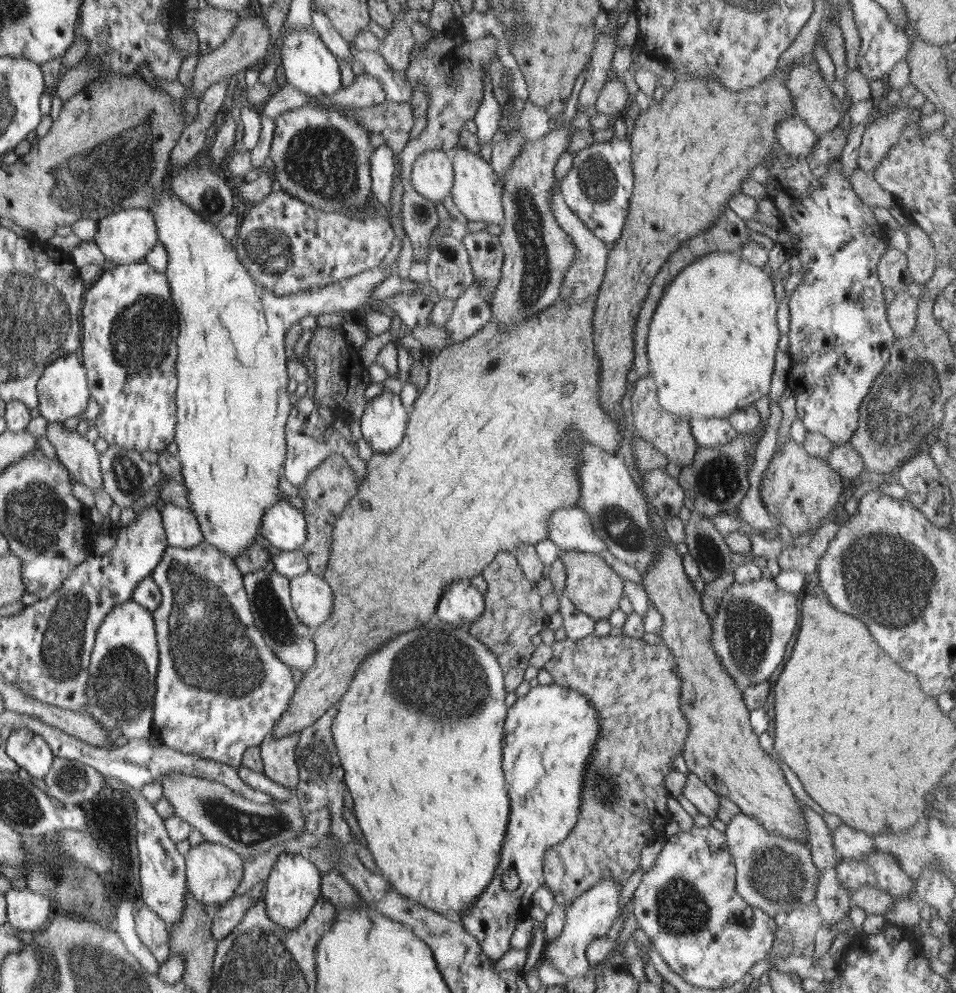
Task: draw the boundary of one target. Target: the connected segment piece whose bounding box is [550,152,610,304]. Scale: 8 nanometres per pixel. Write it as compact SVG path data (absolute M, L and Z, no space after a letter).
M564 152L556 162L554 167L554 174L556 174L556 185L552 190L552 197L550 197L550 208L552 208L552 216L559 222L560 228L572 238L574 246L576 246L575 261L565 274L565 280L563 280L562 288L558 300L564 300L564 302L570 302L570 304L582 304L586 297L596 295L601 287L603 276L605 275L605 266L607 263L607 256L610 248L606 247L602 241L592 235L588 226L586 226L576 214L570 211L570 208L564 201L562 191L560 190L560 183L567 176L568 171L572 168L574 159L574 153Z

